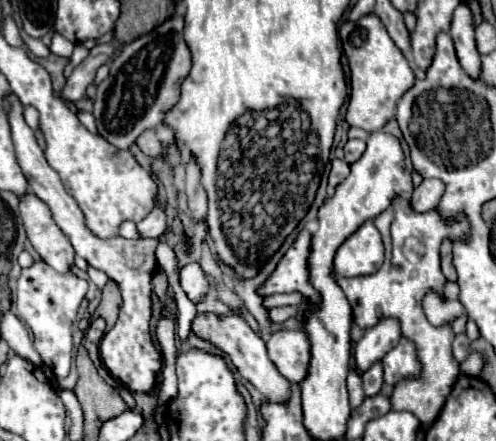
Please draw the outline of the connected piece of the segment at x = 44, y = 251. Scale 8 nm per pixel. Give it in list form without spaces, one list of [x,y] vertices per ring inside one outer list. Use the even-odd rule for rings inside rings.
[[[28,192],[20,198],[20,212],[26,228],[26,236],[34,250],[56,272],[70,272],[74,268],[74,248],[62,230],[54,224],[48,206]]]

